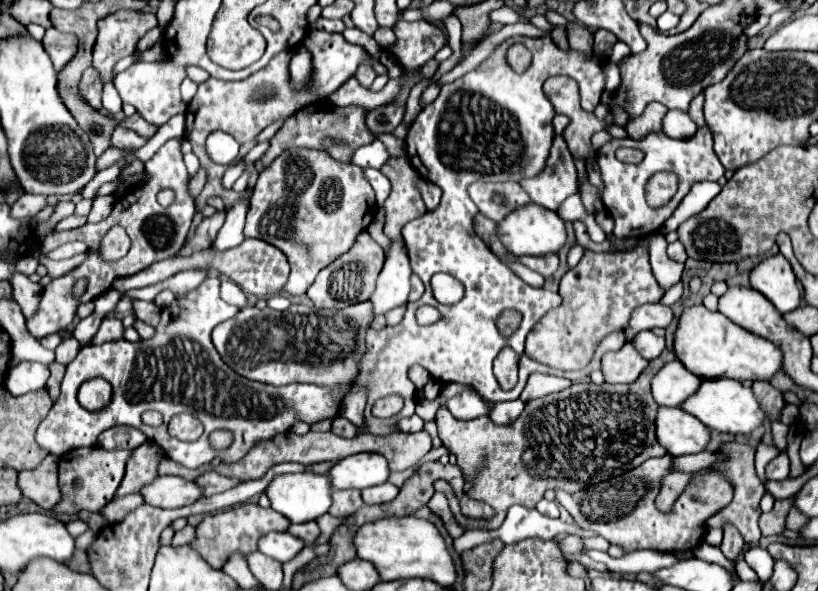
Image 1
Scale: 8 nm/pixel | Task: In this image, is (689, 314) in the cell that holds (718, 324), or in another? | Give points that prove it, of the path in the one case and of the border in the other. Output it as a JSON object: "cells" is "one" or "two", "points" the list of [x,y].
{"cells":"one","points":[[703,321]]}

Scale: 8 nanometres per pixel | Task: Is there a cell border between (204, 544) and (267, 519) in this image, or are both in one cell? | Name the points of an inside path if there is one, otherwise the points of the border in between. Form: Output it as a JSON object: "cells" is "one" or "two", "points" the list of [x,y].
{"cells":"one","points":[[236,532]]}

